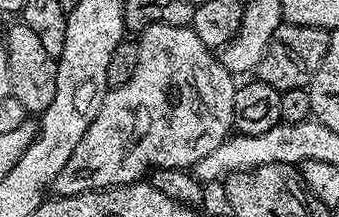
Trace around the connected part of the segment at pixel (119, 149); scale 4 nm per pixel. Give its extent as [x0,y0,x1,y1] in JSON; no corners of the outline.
[53,24,237,196]

